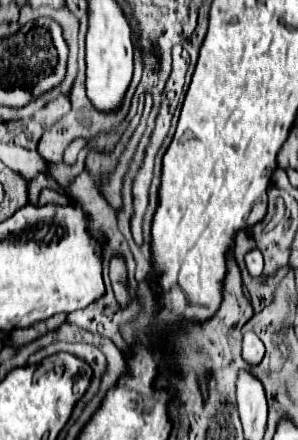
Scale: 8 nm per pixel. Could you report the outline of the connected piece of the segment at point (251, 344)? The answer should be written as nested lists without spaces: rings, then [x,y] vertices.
[[[254,332],[244,334],[244,344],[242,344],[242,358],[250,364],[256,366],[262,362],[262,340]]]

